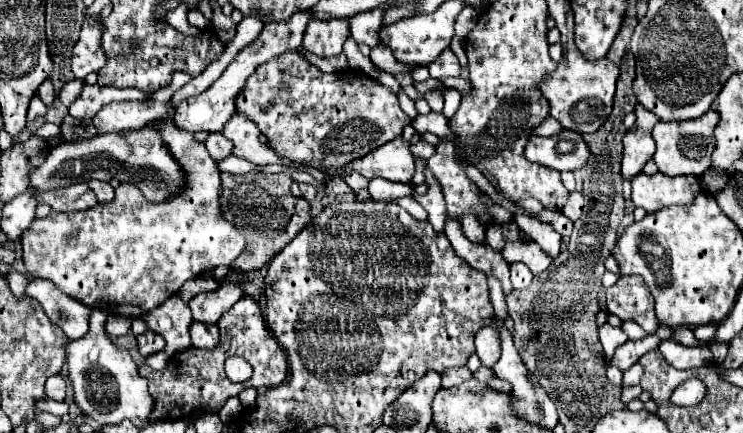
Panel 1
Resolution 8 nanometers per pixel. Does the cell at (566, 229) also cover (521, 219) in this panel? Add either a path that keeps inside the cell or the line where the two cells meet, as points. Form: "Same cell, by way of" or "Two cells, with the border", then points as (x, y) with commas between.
Two cells, with the border (530, 215), (543, 223), (552, 225), (555, 231), (565, 240)

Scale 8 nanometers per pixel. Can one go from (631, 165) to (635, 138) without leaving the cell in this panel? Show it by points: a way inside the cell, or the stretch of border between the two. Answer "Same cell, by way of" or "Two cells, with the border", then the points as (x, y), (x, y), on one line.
Same cell, by way of (633, 152)

